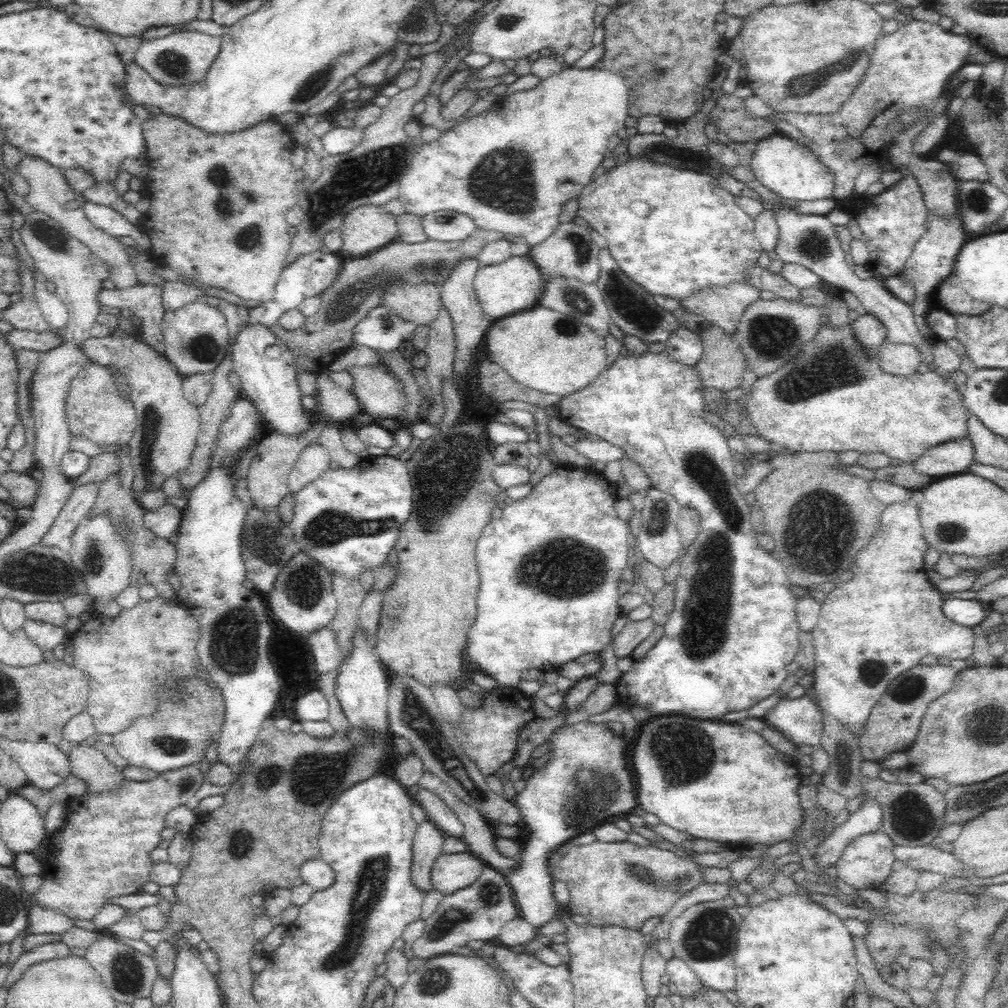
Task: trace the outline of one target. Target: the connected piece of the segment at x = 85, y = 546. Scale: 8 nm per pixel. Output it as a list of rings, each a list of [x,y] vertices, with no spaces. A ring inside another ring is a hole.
[[[108,515],[98,516],[91,520],[83,519],[70,539],[72,540],[72,546],[68,551],[70,563],[74,564],[75,569],[82,575],[85,593],[93,601],[114,601],[118,594],[130,585],[133,567],[128,549],[116,531],[116,527],[110,523]]]

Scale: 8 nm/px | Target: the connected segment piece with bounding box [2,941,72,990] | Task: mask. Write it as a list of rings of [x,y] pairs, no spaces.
[[[62,941],[50,942],[34,946],[27,952],[24,951],[20,958],[14,962],[11,972],[4,981],[3,989],[9,990],[22,974],[32,967],[32,964],[38,964],[46,960],[55,960],[60,958],[68,958],[72,956],[70,946]]]

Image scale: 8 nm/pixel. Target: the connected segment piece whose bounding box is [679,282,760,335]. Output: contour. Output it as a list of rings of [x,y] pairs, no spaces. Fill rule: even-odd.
[[[736,282],[730,286],[704,287],[682,297],[679,303],[680,307],[704,316],[712,325],[720,326],[730,335],[736,332],[747,306],[759,298],[760,290],[746,285],[746,282]]]

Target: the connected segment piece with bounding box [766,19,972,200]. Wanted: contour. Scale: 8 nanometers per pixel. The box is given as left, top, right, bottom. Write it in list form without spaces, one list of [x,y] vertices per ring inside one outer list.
[[[912,19],[909,24],[899,26],[899,28],[889,36],[882,35],[876,44],[871,56],[871,66],[864,76],[863,82],[858,84],[850,96],[848,104],[842,104],[840,114],[836,116],[824,116],[824,114],[802,114],[797,112],[774,113],[767,119],[784,120],[798,128],[810,141],[810,144],[803,144],[810,148],[822,163],[828,165],[828,169],[834,173],[834,192],[832,198],[842,200],[854,194],[854,180],[866,166],[873,165],[876,169],[887,170],[887,160],[889,151],[892,150],[890,144],[898,137],[890,137],[890,128],[887,128],[889,120],[902,109],[910,107],[926,107],[926,112],[916,120],[927,119],[930,114],[937,110],[940,113],[940,104],[943,103],[943,92],[946,83],[952,79],[957,72],[966,65],[966,54],[971,50],[972,41],[967,35],[958,36],[950,31],[944,31],[940,26]]]

